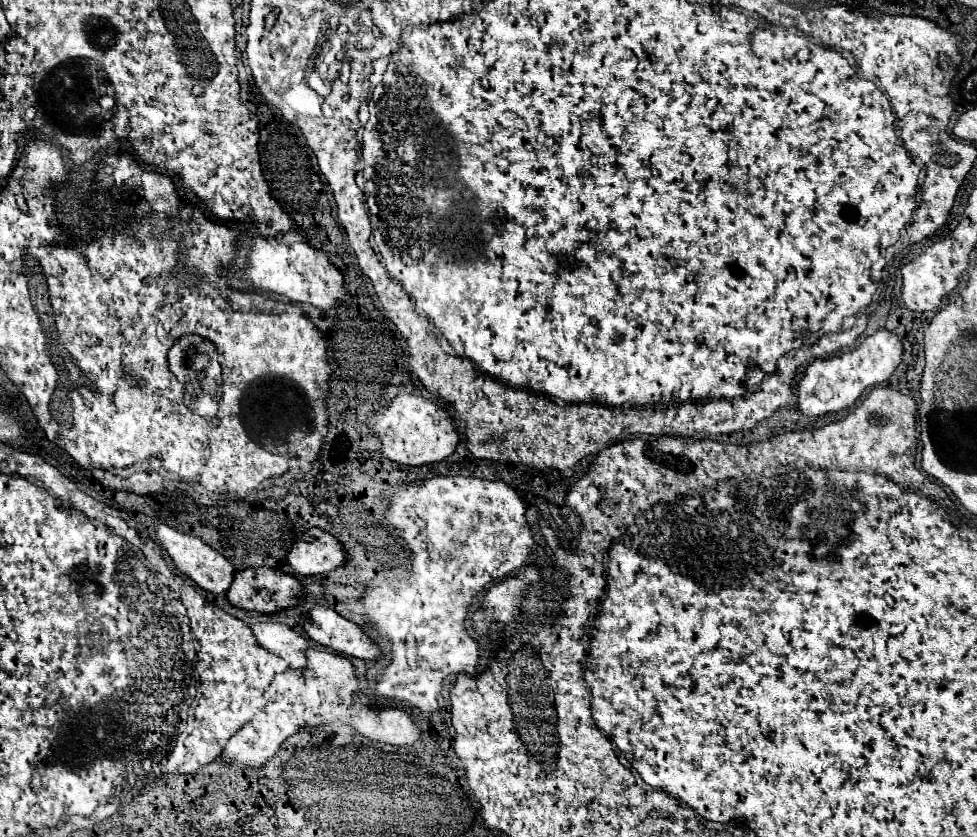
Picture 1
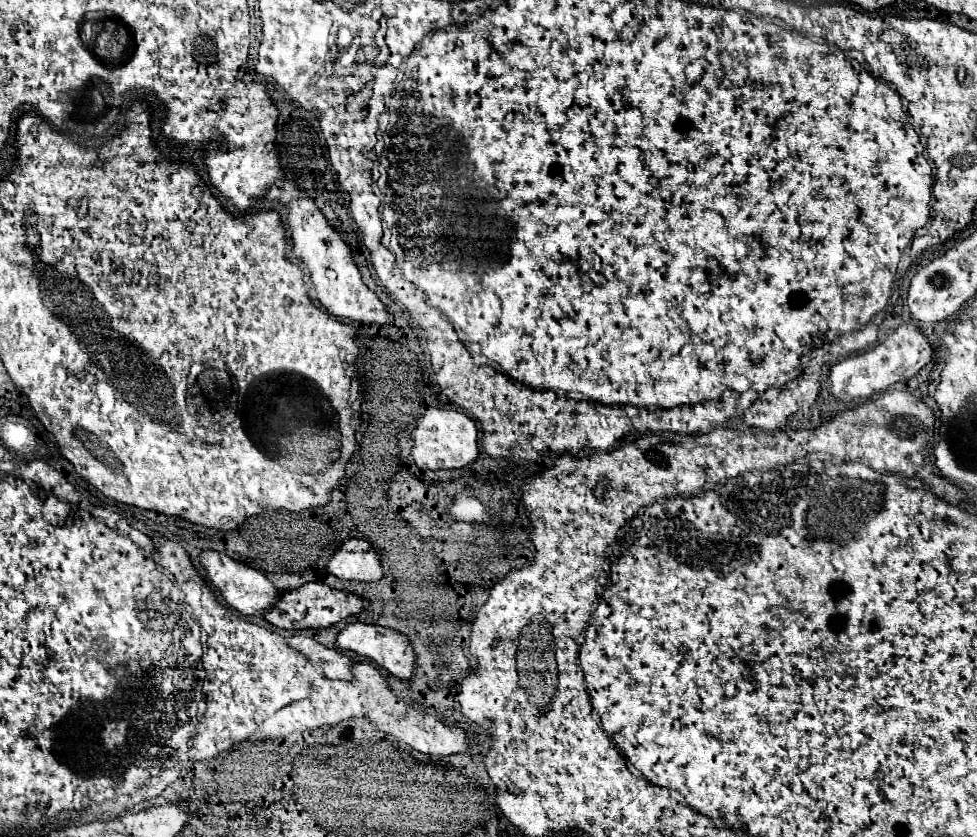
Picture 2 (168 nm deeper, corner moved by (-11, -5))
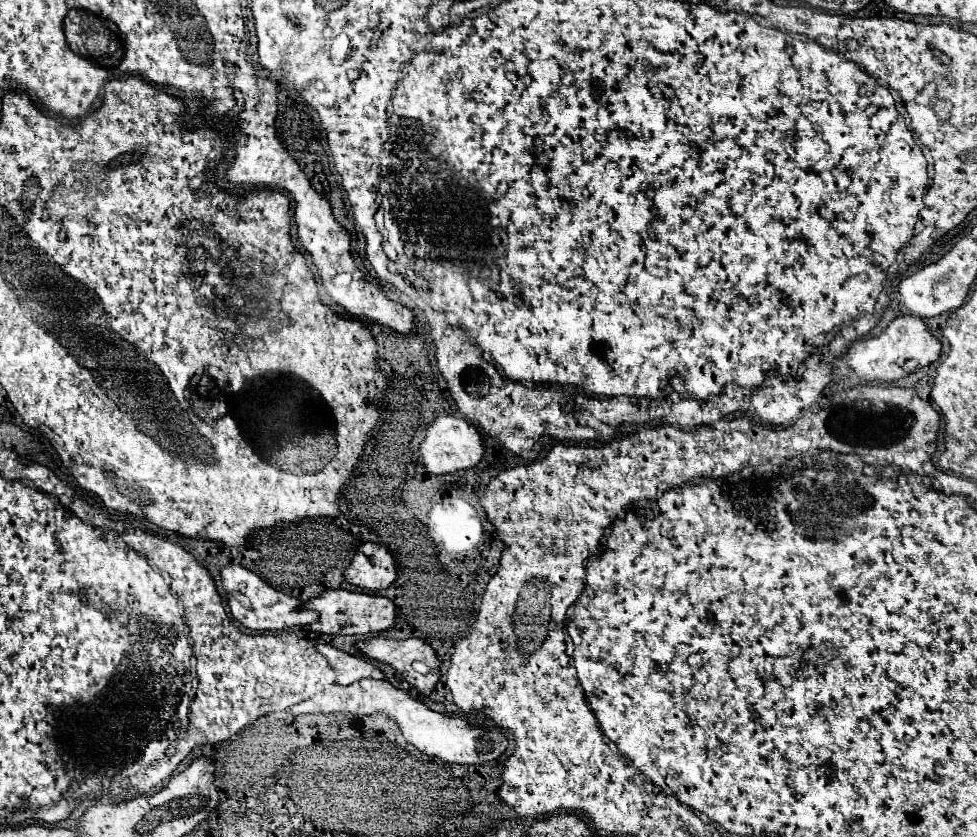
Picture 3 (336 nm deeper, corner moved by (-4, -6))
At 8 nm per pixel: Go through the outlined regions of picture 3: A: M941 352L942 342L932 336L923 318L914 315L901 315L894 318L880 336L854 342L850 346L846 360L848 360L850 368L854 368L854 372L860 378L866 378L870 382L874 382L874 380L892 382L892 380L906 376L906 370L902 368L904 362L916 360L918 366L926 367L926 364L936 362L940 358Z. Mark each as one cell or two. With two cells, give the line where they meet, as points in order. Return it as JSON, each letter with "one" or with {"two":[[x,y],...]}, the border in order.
{"A":"one"}

